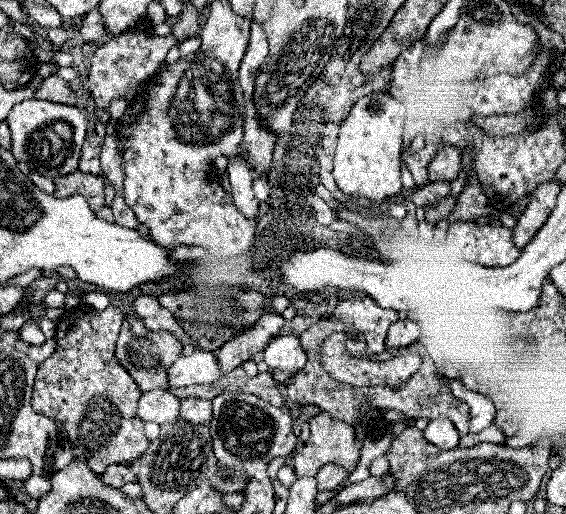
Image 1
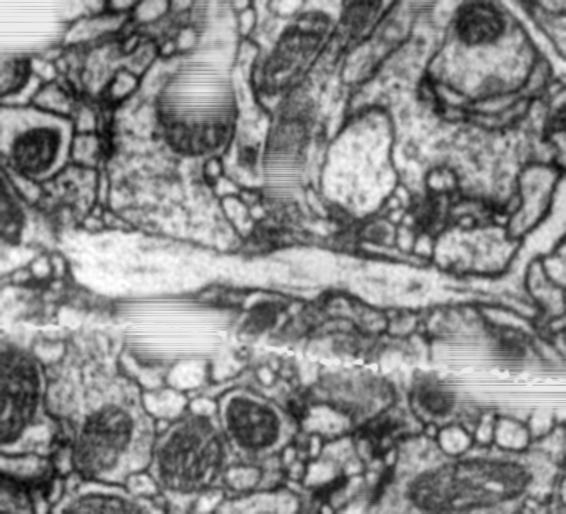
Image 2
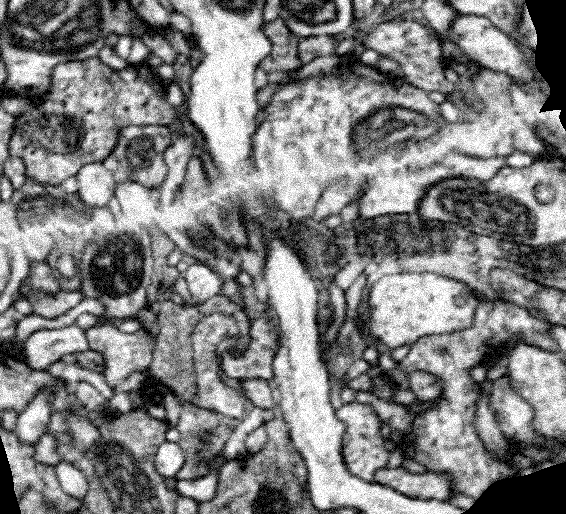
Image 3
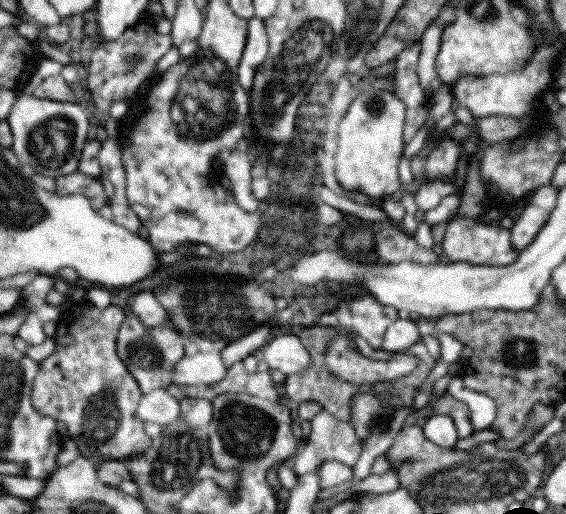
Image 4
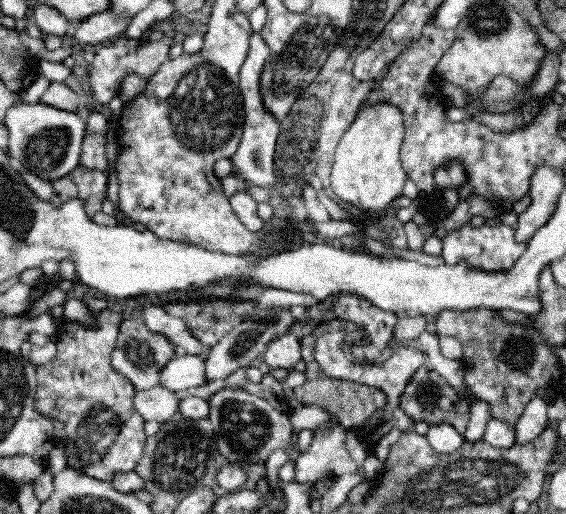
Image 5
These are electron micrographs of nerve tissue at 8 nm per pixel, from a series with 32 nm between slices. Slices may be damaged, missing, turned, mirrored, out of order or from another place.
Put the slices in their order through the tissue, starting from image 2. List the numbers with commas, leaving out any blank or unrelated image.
2, 5, 3, 1, 4

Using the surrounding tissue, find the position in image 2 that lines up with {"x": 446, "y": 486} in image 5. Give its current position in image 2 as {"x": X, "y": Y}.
{"x": 456, "y": 486}

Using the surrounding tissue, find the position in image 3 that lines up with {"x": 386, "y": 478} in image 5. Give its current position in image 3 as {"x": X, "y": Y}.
{"x": 112, "y": 417}

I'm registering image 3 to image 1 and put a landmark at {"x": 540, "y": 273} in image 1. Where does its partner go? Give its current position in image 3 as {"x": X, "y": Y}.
{"x": 353, "y": 504}

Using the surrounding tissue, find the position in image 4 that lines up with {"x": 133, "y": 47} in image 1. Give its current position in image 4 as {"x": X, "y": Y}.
{"x": 133, "y": 47}

